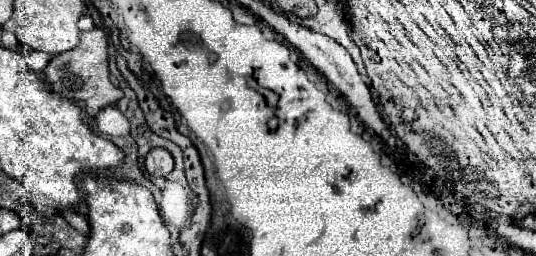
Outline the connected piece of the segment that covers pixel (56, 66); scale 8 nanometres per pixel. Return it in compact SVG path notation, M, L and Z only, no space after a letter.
M91 29L81 31L81 41L75 49L65 51L61 55L55 55L49 65L45 67L47 81L51 83L51 89L67 99L81 101L85 105L85 113L89 117L95 117L101 107L107 107L111 103L117 103L123 97L123 91L115 87L109 79L109 67L107 67L107 35L103 29Z

